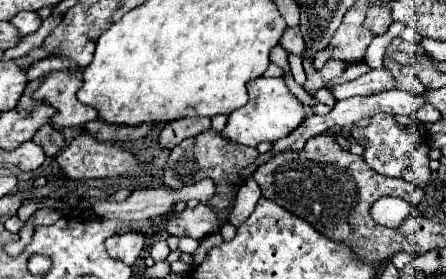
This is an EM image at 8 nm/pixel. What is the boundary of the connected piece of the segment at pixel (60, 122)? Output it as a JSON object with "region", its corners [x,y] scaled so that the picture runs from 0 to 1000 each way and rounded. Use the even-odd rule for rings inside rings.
{"region":[[[117,254],[99,276],[94,305],[72,333],[85,362],[126,391],[112,448],[121,455],[175,455],[193,434],[220,427],[220,405],[170,355],[170,326],[184,312],[184,276],[157,254]]]}

